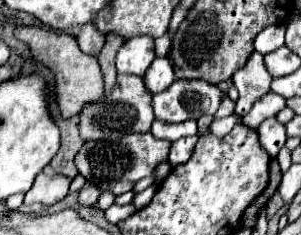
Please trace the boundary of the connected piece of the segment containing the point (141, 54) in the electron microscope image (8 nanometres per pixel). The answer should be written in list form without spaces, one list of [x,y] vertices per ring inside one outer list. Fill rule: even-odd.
[[[134,37],[128,39],[118,55],[116,55],[116,69],[118,73],[128,73],[128,75],[144,75],[150,63],[154,61],[154,39],[148,37]]]

